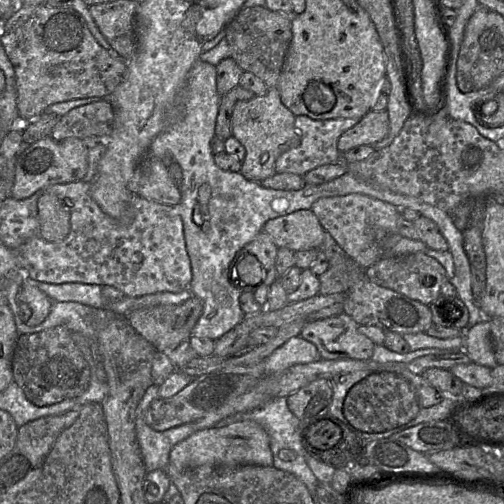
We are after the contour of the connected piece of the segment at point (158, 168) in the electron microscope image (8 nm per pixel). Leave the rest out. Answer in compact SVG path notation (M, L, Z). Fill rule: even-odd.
M149 150L136 167L127 187L135 195L163 204L178 206L181 201L180 188L171 178L168 167Z

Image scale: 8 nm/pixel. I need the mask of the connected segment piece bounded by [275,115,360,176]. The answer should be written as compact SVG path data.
M304 115L296 116L294 125L300 135L300 143L277 158L275 161L276 173L293 173L303 176L319 166L339 162L342 159L342 154L337 147L338 140L346 130L359 121L360 119L356 118L313 120Z

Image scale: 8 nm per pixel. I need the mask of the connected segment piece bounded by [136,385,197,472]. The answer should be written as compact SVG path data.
M152 385L150 388L148 388L136 409L136 437L146 472L166 469L169 463L171 449L177 443L181 442L197 431L197 426L195 423L186 423L164 431L156 431L149 427L145 421L145 415L150 404L155 399L159 398L157 392L158 387L155 385Z

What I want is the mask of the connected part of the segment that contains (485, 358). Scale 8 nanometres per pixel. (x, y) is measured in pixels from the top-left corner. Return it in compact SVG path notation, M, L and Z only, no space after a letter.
M484 319L465 332L463 350L475 364L490 369L498 365L490 332L490 319Z

